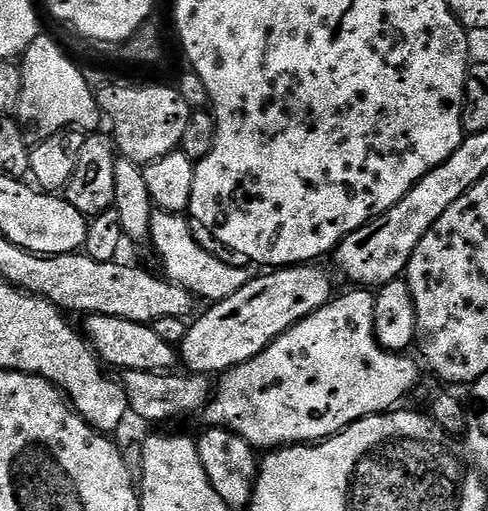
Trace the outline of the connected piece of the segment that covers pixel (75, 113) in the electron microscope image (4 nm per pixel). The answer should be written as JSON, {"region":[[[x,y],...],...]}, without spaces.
{"region":[[[42,33],[27,47],[20,61],[23,73],[23,91],[17,111],[24,129],[24,140],[36,146],[60,131],[79,129],[85,133],[97,132],[104,119],[99,100],[86,83],[83,70],[70,61],[59,45]]]}

